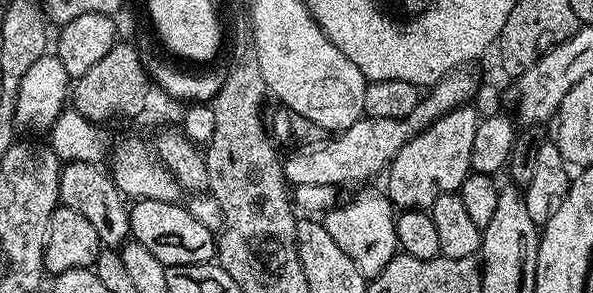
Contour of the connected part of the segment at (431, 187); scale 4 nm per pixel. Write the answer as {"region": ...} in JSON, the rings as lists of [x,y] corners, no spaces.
{"region":[[[464,105],[445,113],[437,121],[433,121],[421,133],[414,135],[391,160],[386,172],[387,187],[385,194],[392,204],[399,209],[429,209],[433,201],[442,195],[458,192],[460,185],[472,174],[471,158],[473,157],[473,133],[477,133],[480,112],[474,111],[474,106]]]}

